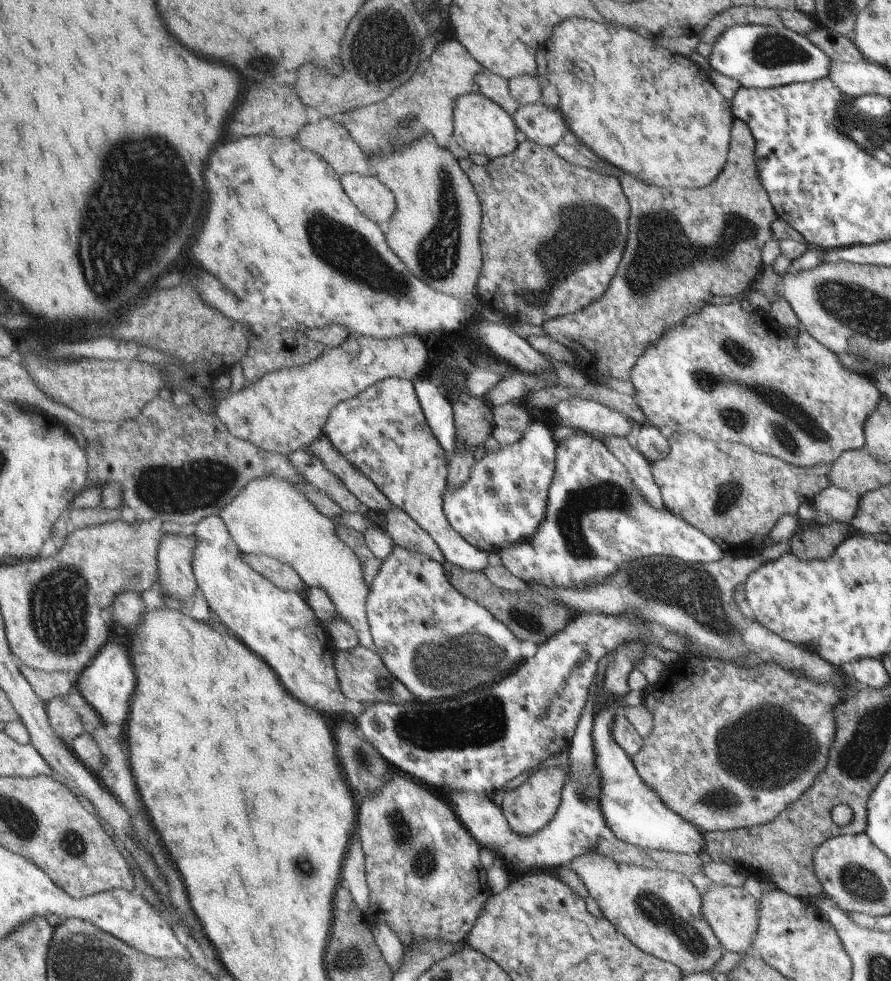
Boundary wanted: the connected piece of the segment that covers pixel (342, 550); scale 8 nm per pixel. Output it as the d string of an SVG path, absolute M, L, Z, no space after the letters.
M276 476L258 478L238 494L221 518L241 551L268 555L297 571L312 588L308 602L322 624L332 624L342 612L358 632L359 646L374 650L368 616L369 589L364 584L362 564L354 550L336 534L338 526L334 520L320 512L297 484Z

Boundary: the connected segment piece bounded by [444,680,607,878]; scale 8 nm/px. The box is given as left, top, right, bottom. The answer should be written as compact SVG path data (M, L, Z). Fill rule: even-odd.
M596 680L590 686L590 700L586 702L582 718L578 720L577 732L568 752L569 774L565 779L564 794L561 796L560 810L557 817L546 828L538 830L534 838L516 834L504 814L491 799L491 794L480 792L468 792L466 790L446 791L446 802L458 812L458 820L470 830L470 833L482 844L484 848L492 850L494 854L504 860L505 868L509 876L517 877L532 871L544 871L548 868L568 865L580 854L592 854L598 844L600 830L607 832L607 825L602 806L600 806L600 776L598 776L598 764L594 758L594 738L592 738L592 724L594 698L596 698Z

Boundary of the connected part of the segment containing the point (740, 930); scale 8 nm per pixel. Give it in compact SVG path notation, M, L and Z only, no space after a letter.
M712 882L705 895L704 916L710 928L727 951L747 953L752 949L753 937L758 930L761 904L744 887L722 886Z

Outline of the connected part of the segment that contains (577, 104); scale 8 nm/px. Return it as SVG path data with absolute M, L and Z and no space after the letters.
M590 18L568 19L555 27L555 35L547 48L548 62L546 78L560 93L558 109L563 114L567 128L580 140L581 144L590 148L596 156L610 166L626 172L631 176L638 176L640 180L646 180L646 184L658 184L658 186L678 186L678 188L700 188L708 186L714 178L721 175L720 170L726 166L726 156L730 150L730 126L732 126L732 112L726 102L726 98L714 88L708 74L704 74L698 66L694 66L687 57L680 54L672 54L655 42L637 34L628 26L618 25L616 22L594 22Z

